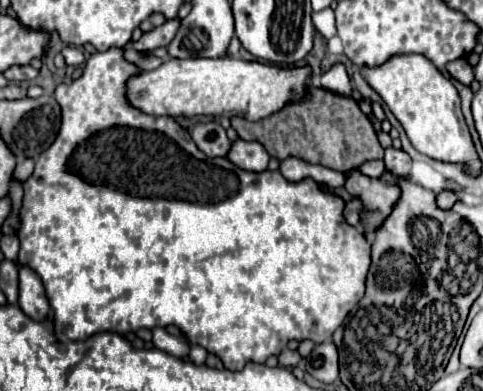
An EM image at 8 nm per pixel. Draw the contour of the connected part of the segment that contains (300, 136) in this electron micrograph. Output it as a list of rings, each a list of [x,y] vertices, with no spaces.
[[[312,87],[300,103],[286,105],[282,111],[260,119],[256,123],[242,117],[230,119],[238,137],[244,141],[258,141],[276,159],[300,157],[302,161],[324,165],[336,171],[348,171],[372,159],[382,159],[384,149],[378,143],[370,119],[360,111],[352,97],[330,93],[322,87]]]

